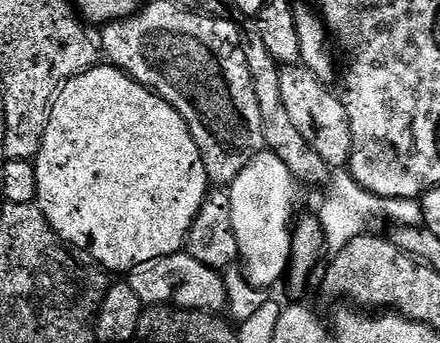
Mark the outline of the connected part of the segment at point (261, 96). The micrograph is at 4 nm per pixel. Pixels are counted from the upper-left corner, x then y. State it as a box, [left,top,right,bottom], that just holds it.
[244,22,326,180]

